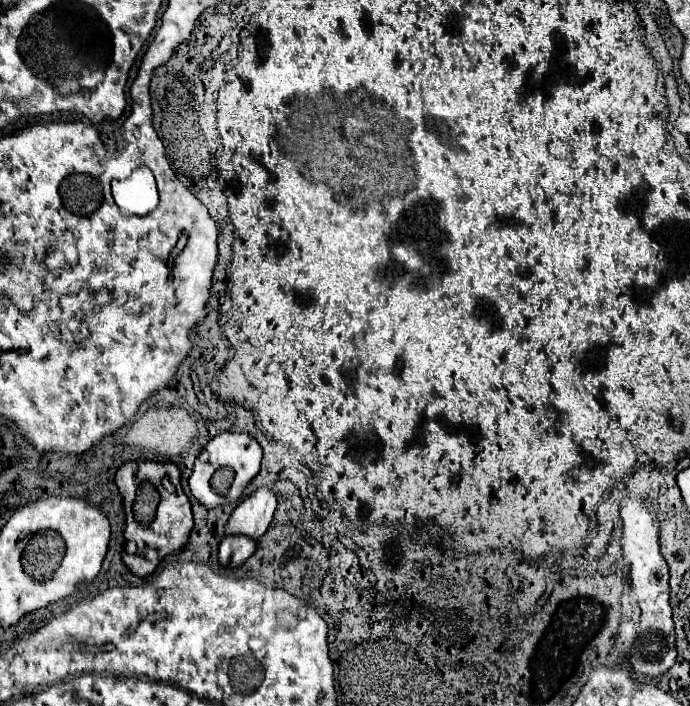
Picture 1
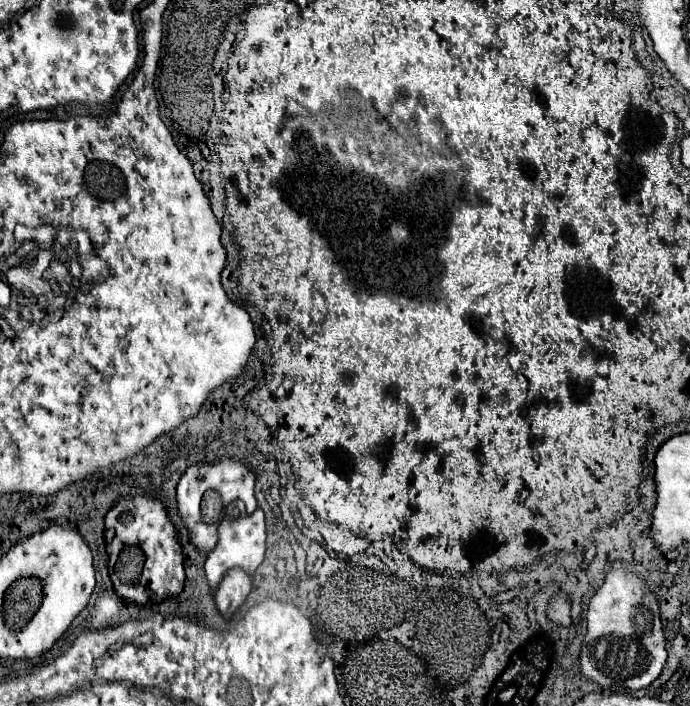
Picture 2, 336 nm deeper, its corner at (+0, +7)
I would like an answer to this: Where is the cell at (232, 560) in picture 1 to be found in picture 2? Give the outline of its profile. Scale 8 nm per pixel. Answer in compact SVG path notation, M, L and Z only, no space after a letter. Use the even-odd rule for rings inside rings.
M232 569L226 573L216 591L216 607L224 619L230 619L242 607L250 593L250 587L252 579L244 571Z

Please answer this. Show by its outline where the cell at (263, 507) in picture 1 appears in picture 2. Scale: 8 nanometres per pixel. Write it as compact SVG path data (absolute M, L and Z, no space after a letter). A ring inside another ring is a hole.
M256 509L252 515L240 515L234 521L222 521L218 525L218 543L214 551L208 553L204 563L204 573L210 589L216 591L226 571L234 567L240 567L246 575L252 577L264 559L264 543L266 543L266 525L264 525L264 513L260 509Z

